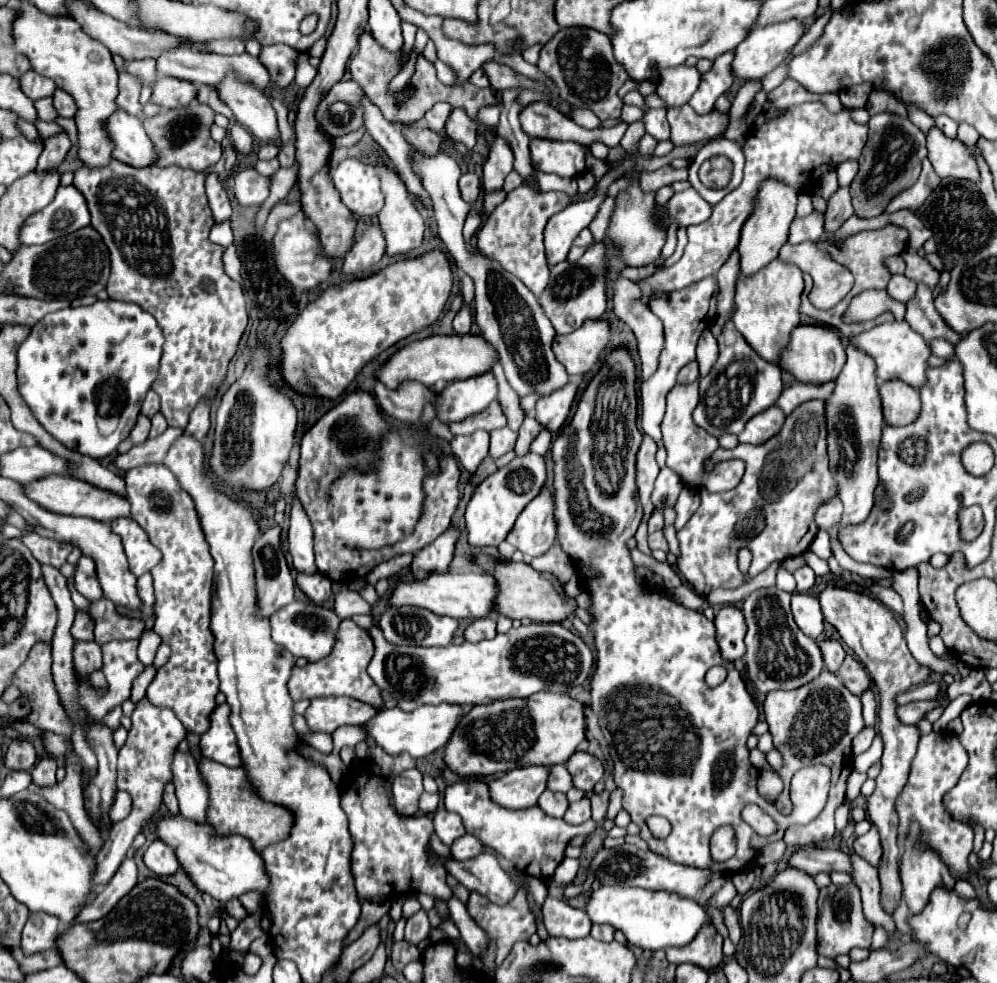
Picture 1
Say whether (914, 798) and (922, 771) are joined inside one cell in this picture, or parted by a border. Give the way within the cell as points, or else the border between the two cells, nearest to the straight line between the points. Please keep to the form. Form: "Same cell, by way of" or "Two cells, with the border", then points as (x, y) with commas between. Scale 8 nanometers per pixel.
Same cell, by way of (926, 789)

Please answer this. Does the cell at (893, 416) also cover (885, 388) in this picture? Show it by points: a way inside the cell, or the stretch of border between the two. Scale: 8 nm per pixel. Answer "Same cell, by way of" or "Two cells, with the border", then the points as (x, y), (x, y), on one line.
Same cell, by way of (893, 402)

